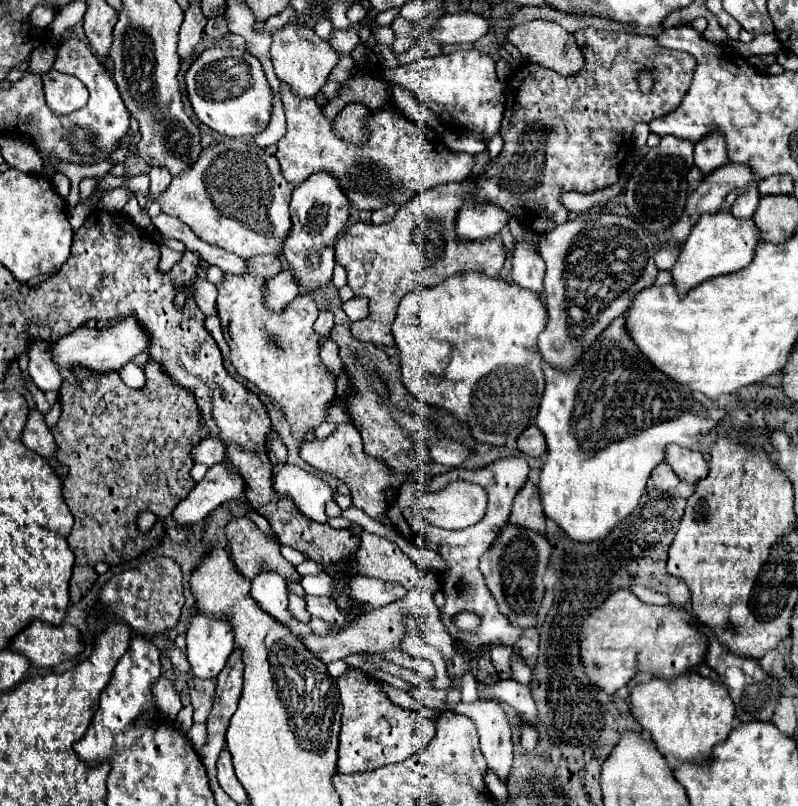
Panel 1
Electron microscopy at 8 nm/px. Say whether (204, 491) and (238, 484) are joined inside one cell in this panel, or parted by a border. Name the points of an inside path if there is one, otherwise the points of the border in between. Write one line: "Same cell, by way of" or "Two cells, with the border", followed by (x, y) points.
Same cell, by way of (221, 490)

